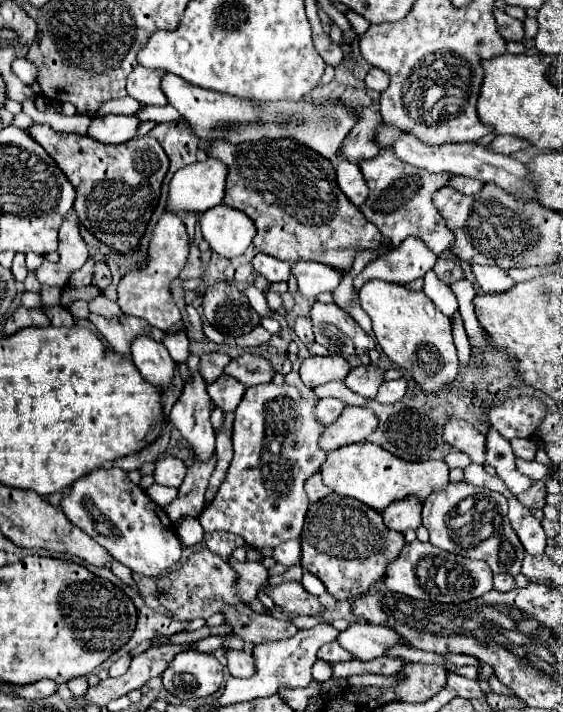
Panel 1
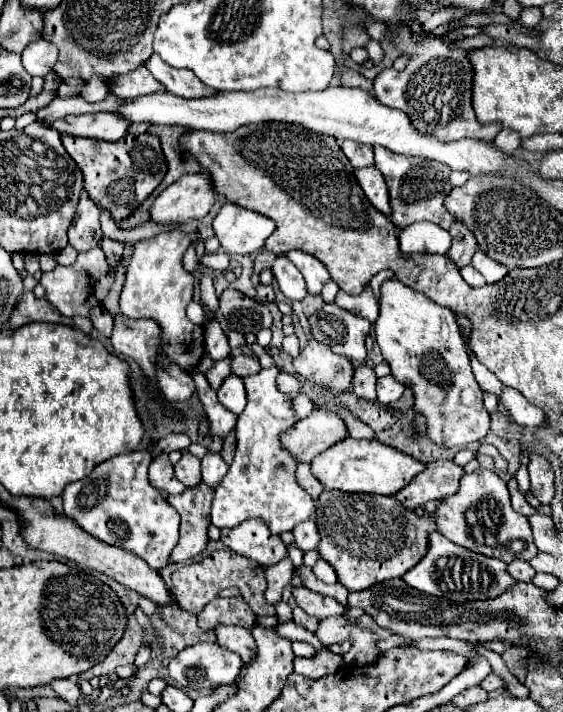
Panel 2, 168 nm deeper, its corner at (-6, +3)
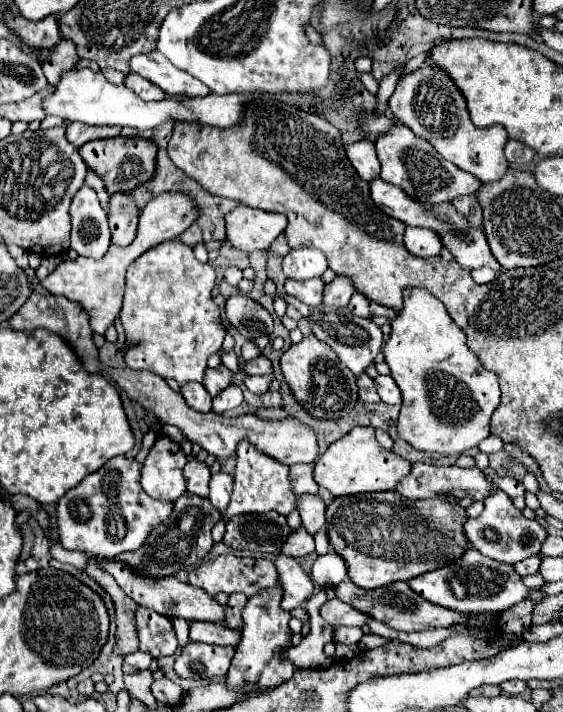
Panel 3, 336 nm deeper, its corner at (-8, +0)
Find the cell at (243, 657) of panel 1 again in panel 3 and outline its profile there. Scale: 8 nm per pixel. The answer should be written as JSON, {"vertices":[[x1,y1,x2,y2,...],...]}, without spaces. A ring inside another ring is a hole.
{"vertices":[[190,623,190,639,202,643,216,643,216,645,238,645,240,633,218,623]]}

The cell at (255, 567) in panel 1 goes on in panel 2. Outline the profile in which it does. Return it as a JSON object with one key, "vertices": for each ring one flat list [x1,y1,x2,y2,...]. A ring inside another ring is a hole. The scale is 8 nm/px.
{"vertices":[[284,558,278,564,266,568,266,582,268,582,266,600,270,604,276,604,280,600,280,596,282,596,282,588,286,584,290,584,290,580,292,580,292,568,294,566,292,566,290,558]]}

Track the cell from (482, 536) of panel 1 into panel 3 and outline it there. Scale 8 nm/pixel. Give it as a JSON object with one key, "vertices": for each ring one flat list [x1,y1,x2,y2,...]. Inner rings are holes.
{"vertices":[[492,491,486,499,484,499,484,513,476,519,468,519,464,525,466,537,470,539,470,545,480,551,486,557,492,557,496,561,504,561,504,563,518,563,530,555,538,555,540,547,546,539,546,529,538,523,538,521,530,521,522,515,520,509,514,507,512,499,504,493,504,491]]}

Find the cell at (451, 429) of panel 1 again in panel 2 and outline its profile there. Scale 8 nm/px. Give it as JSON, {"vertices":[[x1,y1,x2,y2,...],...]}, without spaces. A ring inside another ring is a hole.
{"vertices":[[398,278,386,280,380,288,380,316,374,324,376,340,384,358,392,368,392,376,414,390,414,410,426,416,428,438,444,448,464,448,470,442,478,442,490,428,490,414,482,404,482,390,474,380,470,358,466,354,456,316,448,308,432,302,422,292,416,292,402,284]]}

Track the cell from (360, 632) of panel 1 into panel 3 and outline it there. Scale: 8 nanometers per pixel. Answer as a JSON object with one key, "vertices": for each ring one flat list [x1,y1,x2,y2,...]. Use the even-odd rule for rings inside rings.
{"vertices":[[320,589,316,595,312,595,308,599,306,611,310,615,312,629,308,635,304,635,300,645,288,647,280,655,284,661,290,661,296,669,324,669,330,667,334,662,333,658,324,653,324,645,328,641,332,641,332,635,334,635,334,627,328,625,320,617,320,607,327,601,328,598,324,589]]}

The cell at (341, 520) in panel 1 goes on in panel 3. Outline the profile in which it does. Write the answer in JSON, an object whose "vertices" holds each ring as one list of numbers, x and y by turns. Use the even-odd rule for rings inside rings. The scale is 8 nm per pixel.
{"vertices":[[396,491,336,497,326,513,328,535,334,551,346,561,350,579,358,587,376,589,394,581,410,581,460,559,470,547,464,539,468,515,464,507,450,503,450,499,446,495,412,501]]}

